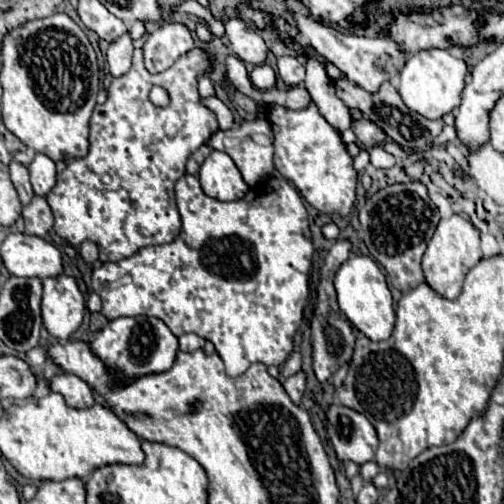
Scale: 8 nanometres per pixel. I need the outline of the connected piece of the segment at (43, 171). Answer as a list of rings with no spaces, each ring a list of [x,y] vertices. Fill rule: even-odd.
[[[37,154],[35,160],[29,164],[29,176],[31,176],[31,184],[33,184],[35,194],[47,196],[57,182],[55,162],[51,158],[47,158],[45,154]]]

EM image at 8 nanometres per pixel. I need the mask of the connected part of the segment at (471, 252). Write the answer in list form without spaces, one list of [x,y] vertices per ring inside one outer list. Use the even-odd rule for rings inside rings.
[[[453,214],[447,220],[441,220],[435,236],[431,238],[425,254],[423,254],[423,274],[427,284],[443,298],[457,298],[461,288],[463,288],[463,280],[465,274],[483,258],[481,254],[481,246],[479,246],[479,230],[467,222],[465,218],[461,218],[459,214]]]

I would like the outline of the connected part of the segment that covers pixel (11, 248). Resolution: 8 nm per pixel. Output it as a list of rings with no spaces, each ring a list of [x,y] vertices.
[[[13,232],[5,238],[1,258],[13,276],[35,276],[43,280],[61,276],[65,268],[61,252],[51,242],[21,232]]]

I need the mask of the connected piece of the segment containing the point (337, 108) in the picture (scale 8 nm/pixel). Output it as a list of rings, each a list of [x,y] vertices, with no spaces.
[[[309,58],[305,62],[305,68],[307,68],[305,88],[311,94],[311,100],[319,106],[323,118],[327,118],[327,122],[331,122],[331,126],[335,126],[335,130],[339,132],[347,130],[351,126],[351,114],[345,102],[335,94],[333,80],[325,74],[323,66],[315,58]]]

